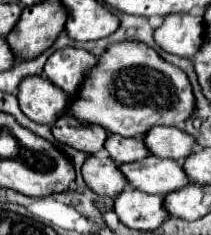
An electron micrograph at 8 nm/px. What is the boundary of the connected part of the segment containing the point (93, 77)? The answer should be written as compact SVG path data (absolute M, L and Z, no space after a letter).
M122 41L112 43L106 47L106 51L98 57L98 63L92 67L92 71L86 75L80 91L70 99L70 113L74 119L82 123L96 123L104 127L108 133L116 133L122 137L136 137L144 135L154 125L180 125L186 121L188 115L192 115L192 87L184 71L178 67L172 67L170 63L164 63L164 59L158 57L158 53L138 41Z

